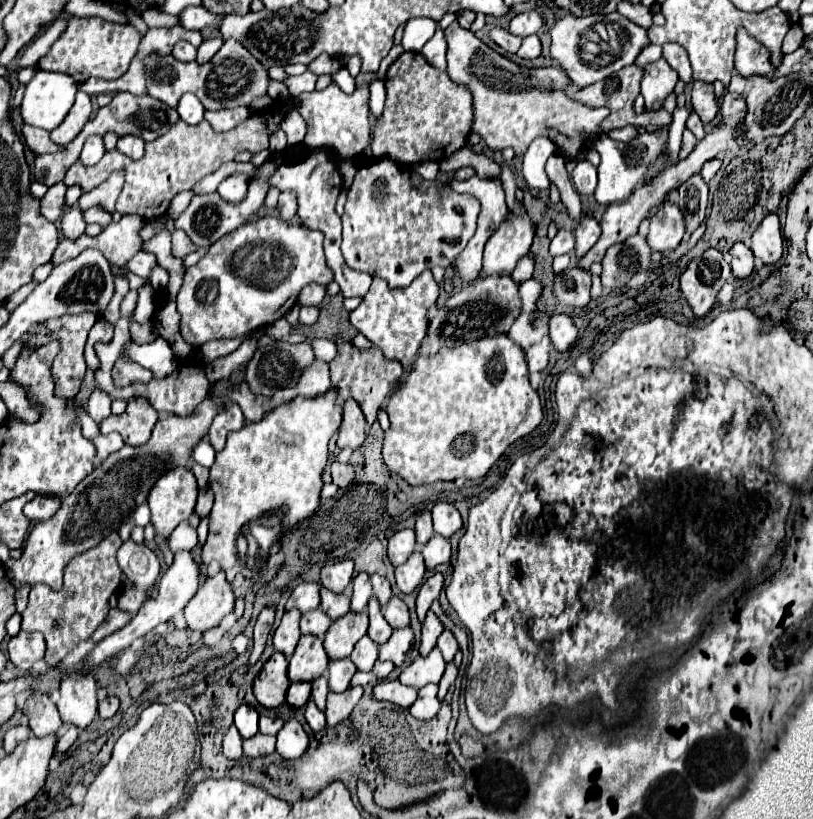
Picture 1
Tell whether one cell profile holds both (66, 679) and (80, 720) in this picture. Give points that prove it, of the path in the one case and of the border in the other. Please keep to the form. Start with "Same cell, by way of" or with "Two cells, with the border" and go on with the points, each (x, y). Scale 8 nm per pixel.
Same cell, by way of (77, 709)

